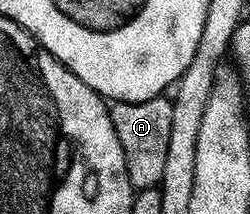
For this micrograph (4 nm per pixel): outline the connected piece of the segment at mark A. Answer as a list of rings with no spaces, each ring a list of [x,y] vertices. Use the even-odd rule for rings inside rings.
[[[158,96],[142,102],[113,102],[109,106],[109,115],[115,136],[119,136],[119,144],[123,148],[127,176],[134,191],[160,187],[163,168],[167,165],[167,148],[171,144],[172,101]]]

